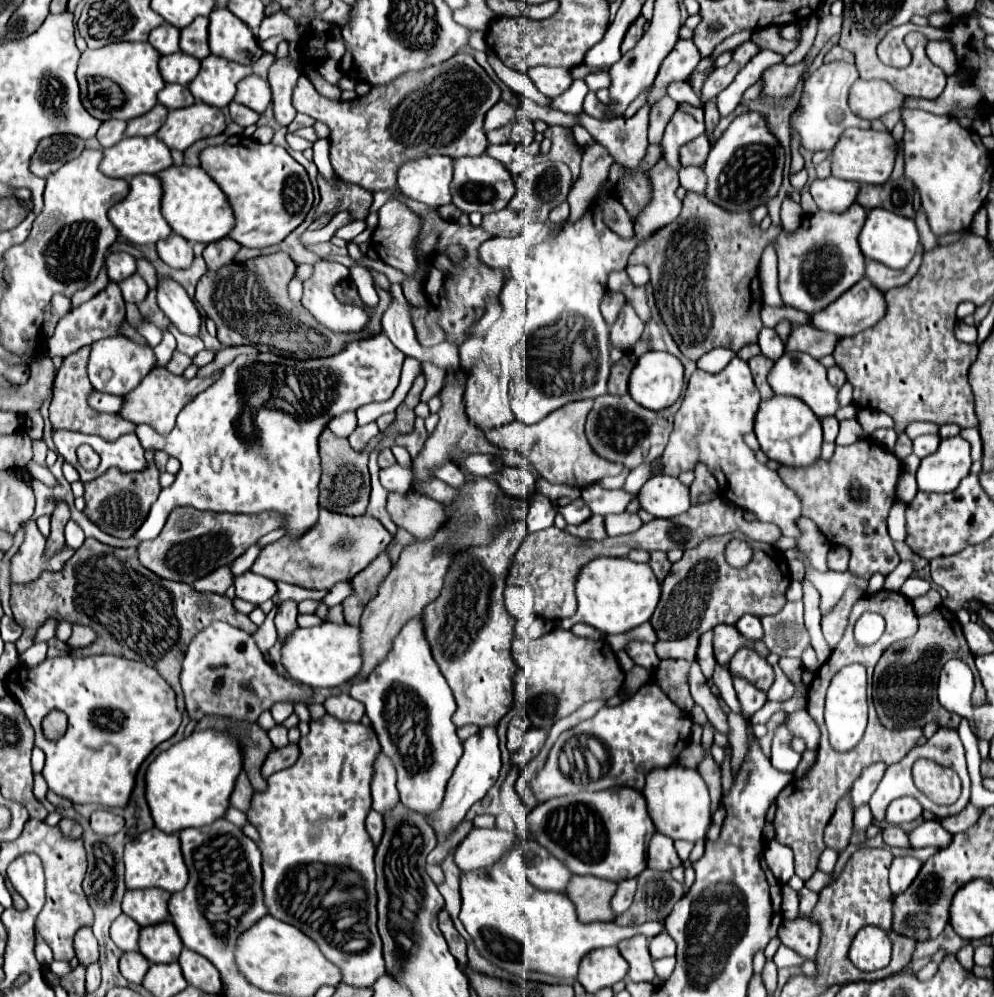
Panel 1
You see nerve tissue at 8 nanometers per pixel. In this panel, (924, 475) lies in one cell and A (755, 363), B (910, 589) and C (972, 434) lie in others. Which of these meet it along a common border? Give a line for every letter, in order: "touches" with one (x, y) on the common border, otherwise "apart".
A: apart
B: apart
C: touches (968, 444)

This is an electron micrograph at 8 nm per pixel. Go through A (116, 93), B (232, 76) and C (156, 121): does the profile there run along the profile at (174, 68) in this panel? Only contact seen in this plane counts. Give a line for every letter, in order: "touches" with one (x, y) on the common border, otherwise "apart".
A: touches (159, 71)
B: touches (197, 74)
C: apart

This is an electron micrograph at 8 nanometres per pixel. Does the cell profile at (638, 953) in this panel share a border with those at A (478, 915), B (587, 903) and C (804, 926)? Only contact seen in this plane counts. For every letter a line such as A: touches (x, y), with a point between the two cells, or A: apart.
A: touches (634, 936)
B: apart
C: apart

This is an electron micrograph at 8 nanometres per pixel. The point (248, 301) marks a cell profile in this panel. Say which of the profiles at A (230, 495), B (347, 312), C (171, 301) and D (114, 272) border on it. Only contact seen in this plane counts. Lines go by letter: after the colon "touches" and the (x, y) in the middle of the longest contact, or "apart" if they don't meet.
A: touches (347, 343)
B: touches (328, 326)
C: touches (199, 307)
D: apart

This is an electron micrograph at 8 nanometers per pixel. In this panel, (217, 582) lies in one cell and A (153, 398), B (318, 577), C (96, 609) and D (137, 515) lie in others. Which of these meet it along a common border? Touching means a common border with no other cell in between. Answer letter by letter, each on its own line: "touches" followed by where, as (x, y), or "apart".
A: apart
B: apart
C: touches (207, 592)
D: apart

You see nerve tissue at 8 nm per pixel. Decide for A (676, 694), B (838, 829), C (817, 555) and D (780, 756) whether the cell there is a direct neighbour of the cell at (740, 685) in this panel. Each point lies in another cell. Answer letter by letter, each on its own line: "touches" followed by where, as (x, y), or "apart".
A: apart
B: apart
C: apart
D: apart

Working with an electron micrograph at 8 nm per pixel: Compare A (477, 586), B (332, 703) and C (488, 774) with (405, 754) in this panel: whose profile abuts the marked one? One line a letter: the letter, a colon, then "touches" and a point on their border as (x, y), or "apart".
A: touches (440, 671)
B: touches (356, 699)
C: touches (445, 788)

